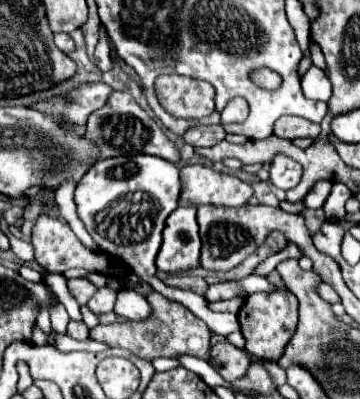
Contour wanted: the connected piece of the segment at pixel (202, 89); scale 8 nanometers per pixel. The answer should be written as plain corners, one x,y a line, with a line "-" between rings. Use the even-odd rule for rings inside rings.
160,75
156,79
156,97
174,117
198,119
214,111
214,87
192,77

